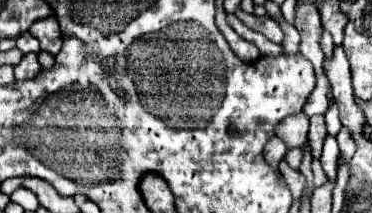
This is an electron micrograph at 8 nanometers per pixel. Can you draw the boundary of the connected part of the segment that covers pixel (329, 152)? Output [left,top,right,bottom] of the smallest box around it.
[320,136,338,180]

